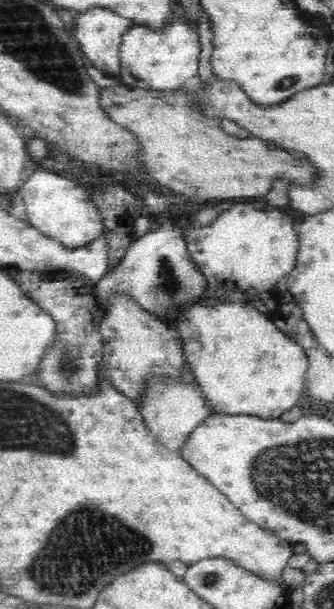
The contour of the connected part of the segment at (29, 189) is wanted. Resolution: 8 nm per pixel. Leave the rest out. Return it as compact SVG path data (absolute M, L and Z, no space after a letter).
M38 169L20 187L28 221L44 235L61 241L66 247L82 247L103 234L104 215L91 194L78 185L79 181L68 179L68 175L56 175L52 171Z

